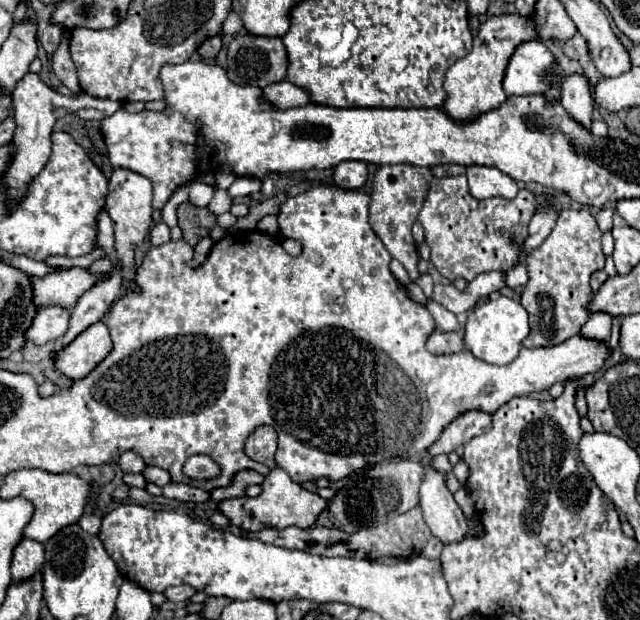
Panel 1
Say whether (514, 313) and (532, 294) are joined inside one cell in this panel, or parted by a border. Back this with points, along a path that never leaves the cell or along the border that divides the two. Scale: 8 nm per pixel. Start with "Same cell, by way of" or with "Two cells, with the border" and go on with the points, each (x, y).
Two cells, with the border (517, 298), (520, 301), (520, 304), (524, 307), (524, 310), (529, 314), (530, 333), (528, 334), (528, 337), (522, 342), (523, 347)

